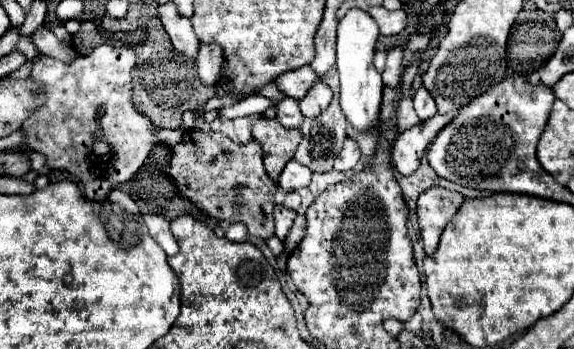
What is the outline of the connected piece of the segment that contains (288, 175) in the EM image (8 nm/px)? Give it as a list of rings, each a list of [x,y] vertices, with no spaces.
[[[290,160],[290,162],[284,166],[278,184],[280,184],[282,188],[286,188],[286,190],[296,190],[296,188],[302,188],[302,186],[308,186],[310,180],[312,180],[312,174],[314,174],[314,172],[312,172],[308,166],[302,166],[302,164],[298,164],[296,160]]]

